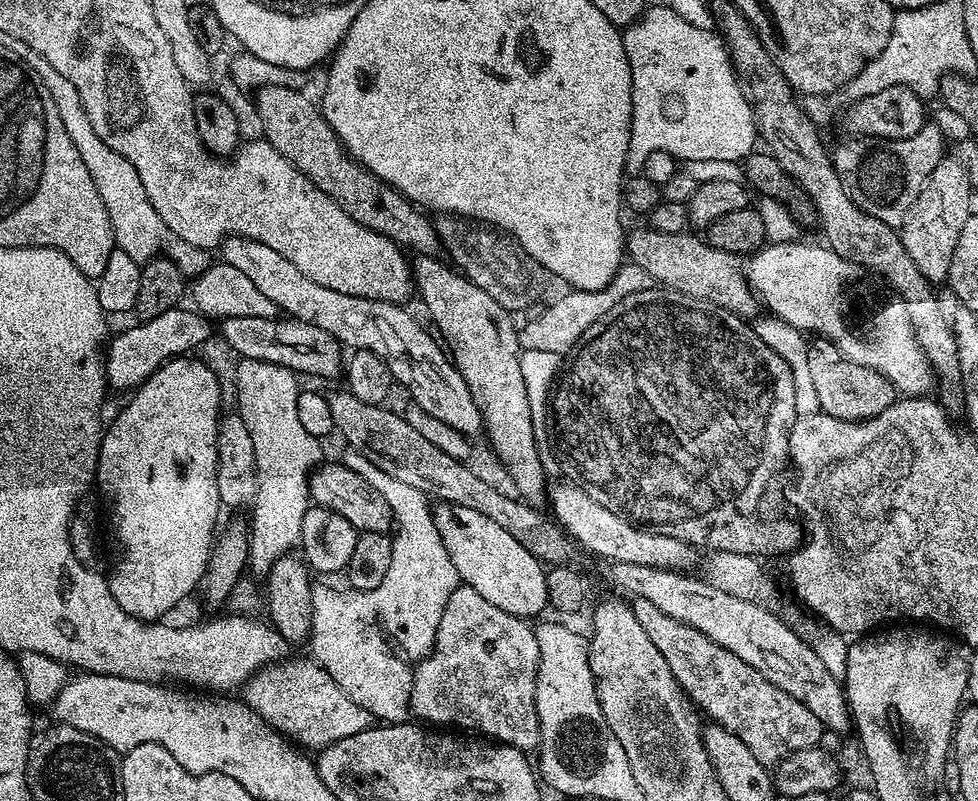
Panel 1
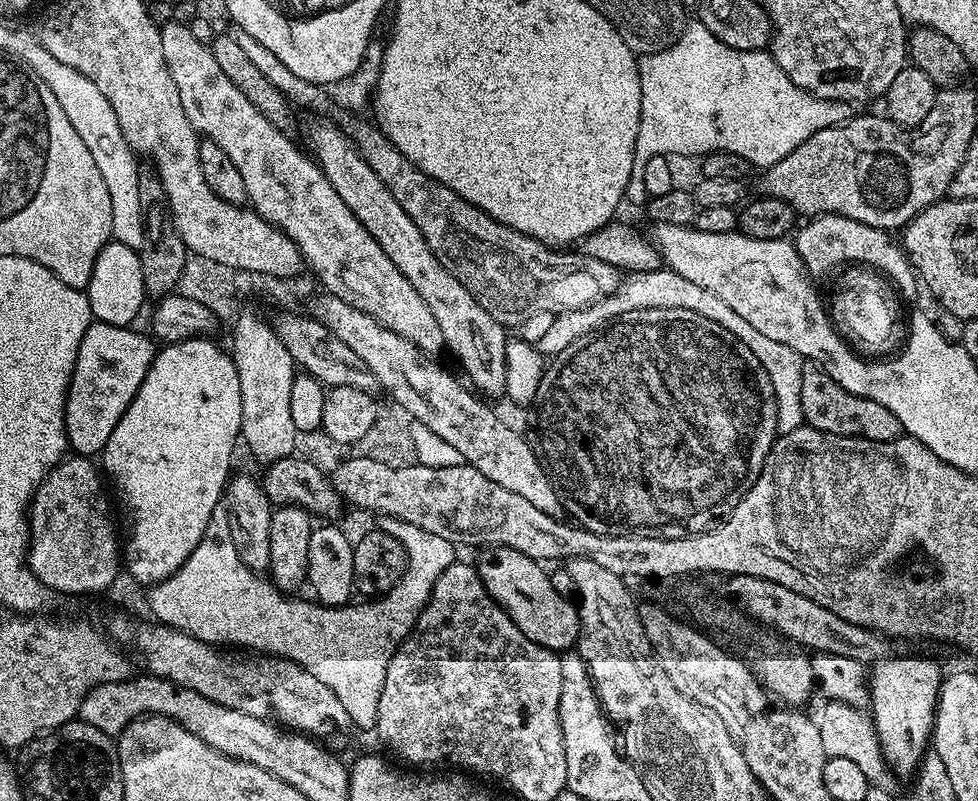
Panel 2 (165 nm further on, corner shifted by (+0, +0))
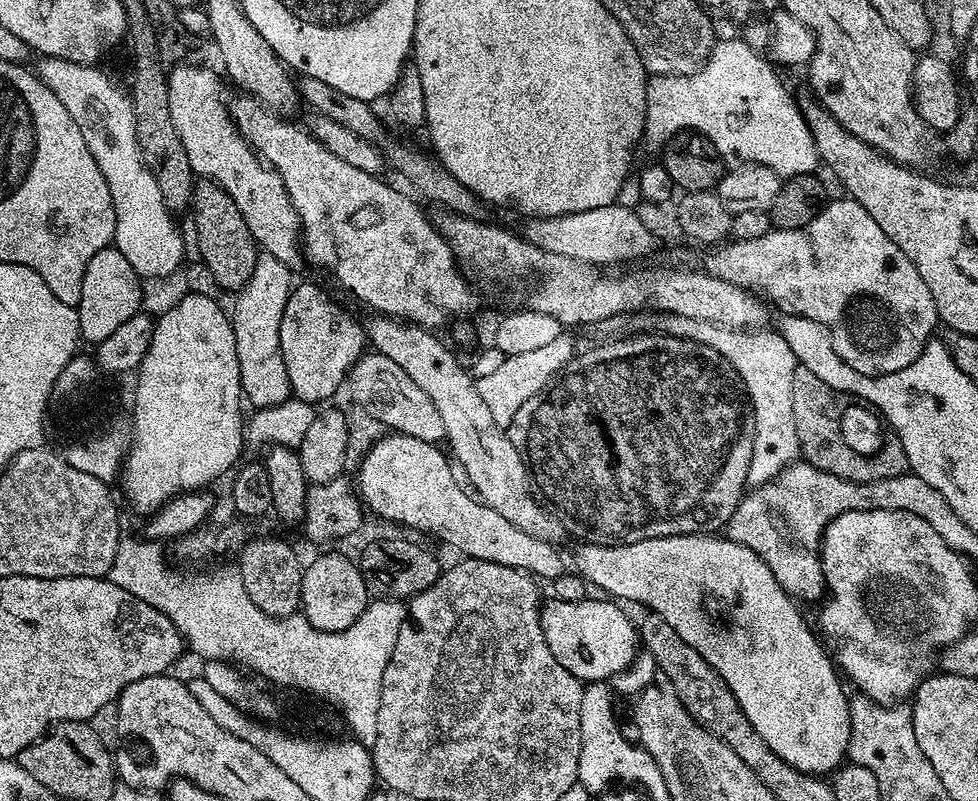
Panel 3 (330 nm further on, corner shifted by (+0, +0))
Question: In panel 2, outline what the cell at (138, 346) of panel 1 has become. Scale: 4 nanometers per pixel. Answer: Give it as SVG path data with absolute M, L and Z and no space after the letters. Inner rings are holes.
M94 320L83 335L64 403L64 431L77 455L90 458L103 451L156 357L155 341L134 329Z

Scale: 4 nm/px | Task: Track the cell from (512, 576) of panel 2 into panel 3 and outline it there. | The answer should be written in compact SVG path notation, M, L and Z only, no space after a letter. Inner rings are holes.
M608 598L578 602L549 599L541 607L540 622L546 646L554 658L582 682L611 681L631 666L638 655L638 628L619 603Z

